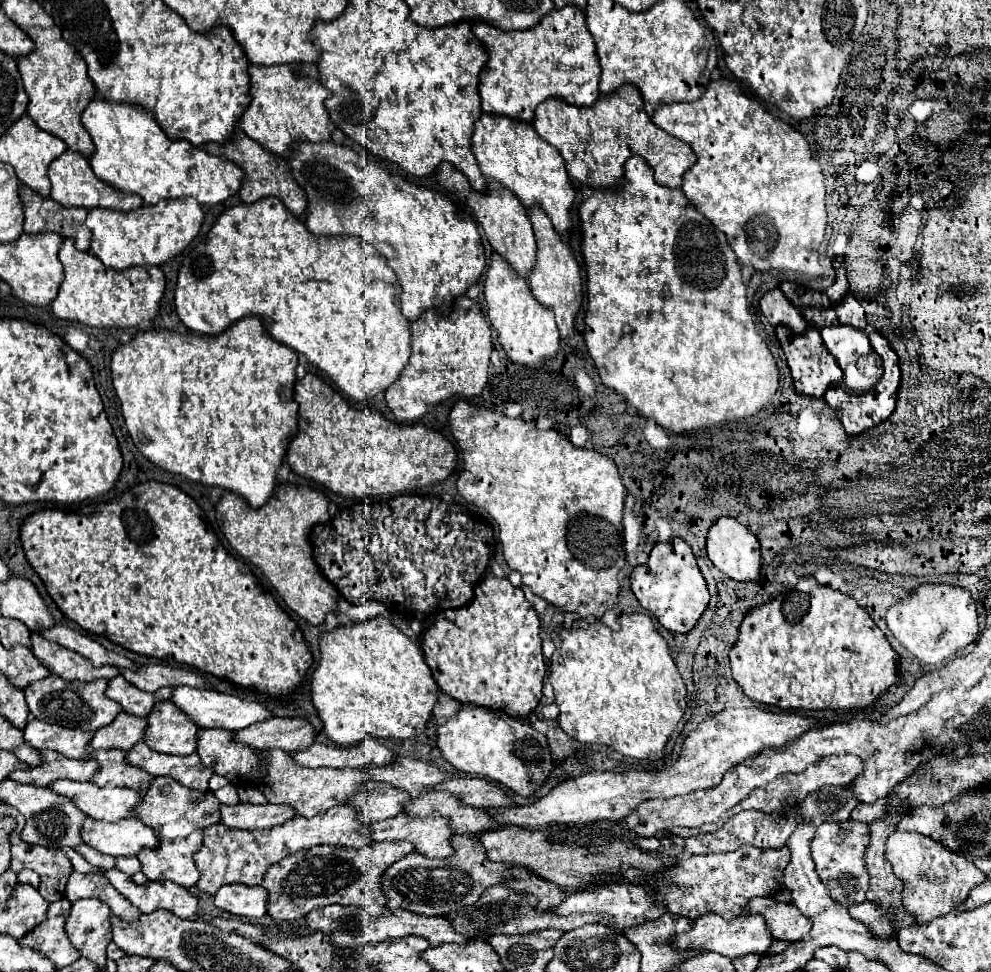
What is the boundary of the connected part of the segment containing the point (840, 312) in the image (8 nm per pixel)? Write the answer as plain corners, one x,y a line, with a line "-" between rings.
846,294
838,304
836,304
836,316
838,316
838,322
840,324
850,324
858,330
864,330
866,328
866,318
864,318
864,308
860,306
860,302
852,296
852,294

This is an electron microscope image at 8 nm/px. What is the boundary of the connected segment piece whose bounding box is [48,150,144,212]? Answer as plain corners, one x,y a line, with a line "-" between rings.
66,150
62,156
58,156
48,170
48,178
52,182
52,192
50,198
54,198
56,202
60,202
62,206
84,206
84,208
112,208
112,210
120,210
120,212
130,212
140,208
144,202
138,194
120,194
120,190
108,186
106,182
100,182
96,178
96,174
92,172
88,158
82,156
80,152
72,152

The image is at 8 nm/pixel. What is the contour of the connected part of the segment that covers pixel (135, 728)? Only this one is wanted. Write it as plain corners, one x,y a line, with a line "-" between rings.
122,712
120,716
114,718
112,724
108,724
108,726
94,732
92,748
94,750
100,750
100,748
130,750
130,746
136,746
138,742
144,740
146,726
148,726
146,718

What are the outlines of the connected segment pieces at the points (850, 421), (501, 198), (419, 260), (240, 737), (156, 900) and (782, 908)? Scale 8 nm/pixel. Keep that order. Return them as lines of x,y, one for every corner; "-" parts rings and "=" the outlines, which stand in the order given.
872,332
870,336
872,336
872,348
874,348
874,350
882,356
882,360
884,360
884,374
882,374
880,382
872,388
872,392
860,394
860,396
848,394
848,390
844,390
842,386
830,386
830,390
824,394
824,400
826,400
826,402
832,406
832,410
838,414
838,418
840,418
840,422
842,422
846,434
850,434
850,436
856,436
856,434
860,434
860,432
864,432
864,430
868,430
868,428
872,428
872,426
884,422
884,420
894,412
894,408
896,408
896,392
898,392
898,384
900,384
898,356
896,356
896,352
890,348
888,340
886,340
882,334
=
448,162
440,164
440,168
436,168
436,176
438,176
438,182
454,198
460,198
466,204
466,208
472,212
476,222
484,228
484,234
486,234
488,242
492,244
492,248
498,254
502,254
508,262
512,262
512,268
518,274
528,276
536,262
536,240
534,240
534,232
532,232
532,224
528,220
526,208
516,198
516,194
512,194
506,186
500,186
498,182
492,182
492,180
486,180
484,192
476,192
476,190
472,190
468,178
=
332,140
296,142
292,146
292,156
288,162
294,180
300,184
300,188
306,192
308,198
306,228
312,234
324,234
324,236
356,234
364,242
372,244
386,258
386,264
398,276
398,282
402,286
402,294
400,294
402,314
410,322
416,320
428,308
434,308
440,314
448,314
452,310
454,298
466,294
466,290
474,282
478,282
486,266
478,226
474,218
468,212
460,210
444,192
420,186
404,178
404,174
390,172
376,160
362,158
356,150
334,144
=
268,718
234,734
238,742
256,750
282,748
288,752
306,750
314,744
314,728
302,718
=
104,870
102,874
124,898
128,898
144,914
162,908
174,912
178,918
198,916
198,898
184,886
172,882
148,882
146,886
138,886
128,874
120,870
=
770,896
752,898
744,914
762,914
776,940
796,942
812,928
812,922
804,914
800,914
800,910
794,904
780,904
774,902

